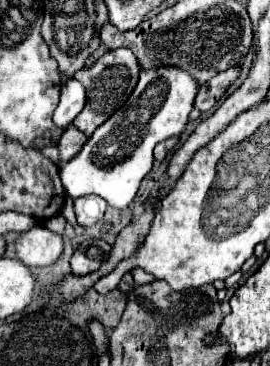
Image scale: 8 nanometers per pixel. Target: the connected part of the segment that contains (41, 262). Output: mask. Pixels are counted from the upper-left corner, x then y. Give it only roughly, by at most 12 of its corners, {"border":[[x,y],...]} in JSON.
{"border":[[36,225],[20,233],[16,253],[28,267],[50,267],[62,235]]}

